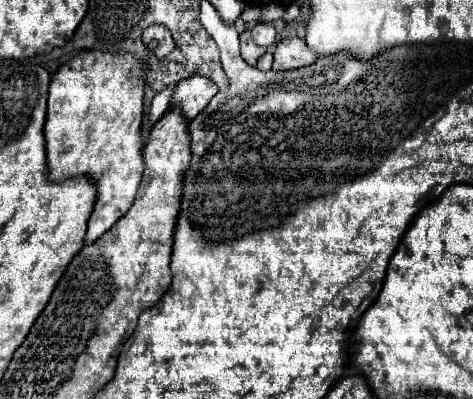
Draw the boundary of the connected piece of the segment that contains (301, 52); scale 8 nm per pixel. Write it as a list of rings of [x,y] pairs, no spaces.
[[[299,37],[285,39],[275,47],[273,71],[301,69],[301,67],[307,67],[311,63],[315,63],[315,55],[311,55],[311,51],[307,51],[307,45]]]

